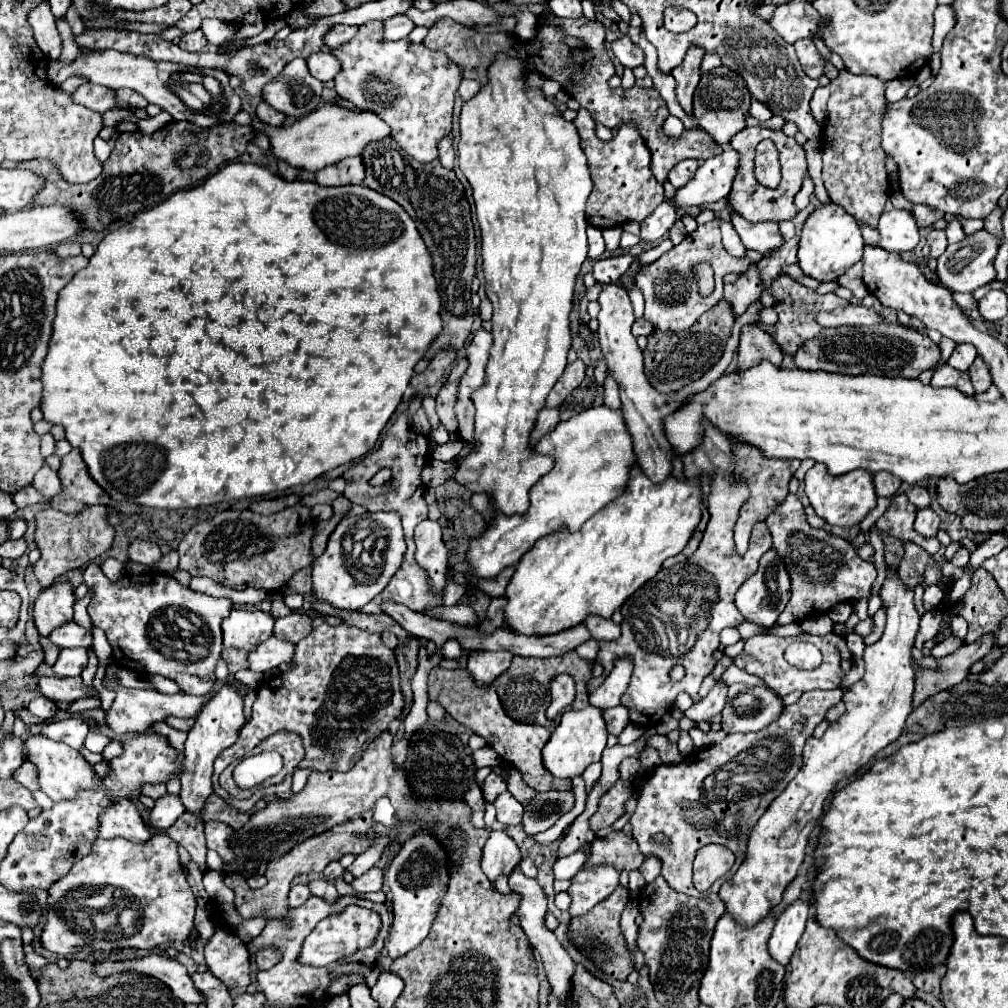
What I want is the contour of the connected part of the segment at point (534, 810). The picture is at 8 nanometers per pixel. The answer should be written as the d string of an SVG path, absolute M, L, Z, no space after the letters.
M549 790L535 794L529 804L523 806L523 830L533 836L551 828L563 814L567 814L575 804L573 792Z

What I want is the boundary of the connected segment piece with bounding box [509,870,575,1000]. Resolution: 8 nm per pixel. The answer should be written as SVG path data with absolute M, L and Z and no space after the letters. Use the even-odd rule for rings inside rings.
M513 870L511 876L509 876L509 888L511 892L517 892L521 896L521 902L519 902L519 908L515 910L517 918L519 918L519 926L523 928L527 940L531 942L533 950L539 954L541 958L541 964L547 972L547 978L549 978L549 984L551 984L551 990L557 998L561 1000L567 1000L569 998L569 992L571 992L571 976L573 976L573 968L575 968L575 962L571 960L571 956L565 952L565 948L559 944L559 940L555 938L555 934L551 930L547 930L545 926L545 914L547 914L547 894L541 890L541 886L531 880L531 878L525 878L521 870Z

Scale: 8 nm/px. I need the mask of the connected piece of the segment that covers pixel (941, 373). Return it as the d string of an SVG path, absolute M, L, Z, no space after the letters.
M943 364L943 366L935 368L933 378L931 378L931 386L935 386L935 388L957 388L965 396L975 394L973 386L971 386L971 380L969 380L969 374L959 372L959 370L951 368L949 364Z

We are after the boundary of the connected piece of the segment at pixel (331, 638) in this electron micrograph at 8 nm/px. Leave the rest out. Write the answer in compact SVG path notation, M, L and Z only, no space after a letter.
M321 624L315 628L309 636L299 640L295 644L295 654L291 658L291 668L281 672L275 678L265 680L259 690L257 698L253 702L253 718L249 724L243 726L239 740L235 746L227 748L223 754L219 754L215 762L215 774L213 774L213 788L219 796L231 798L221 786L219 786L219 774L237 758L243 758L249 750L253 750L257 744L261 744L265 738L277 734L277 732L295 732L303 740L305 748L305 758L301 760L299 768L311 768L315 772L347 772L355 766L355 762L361 758L363 750L367 744L371 744L381 732L389 730L389 724L399 718L405 698L399 686L399 666L395 652L387 648L381 642L381 634L377 632L367 632L355 626L339 624L339 626L329 626Z

